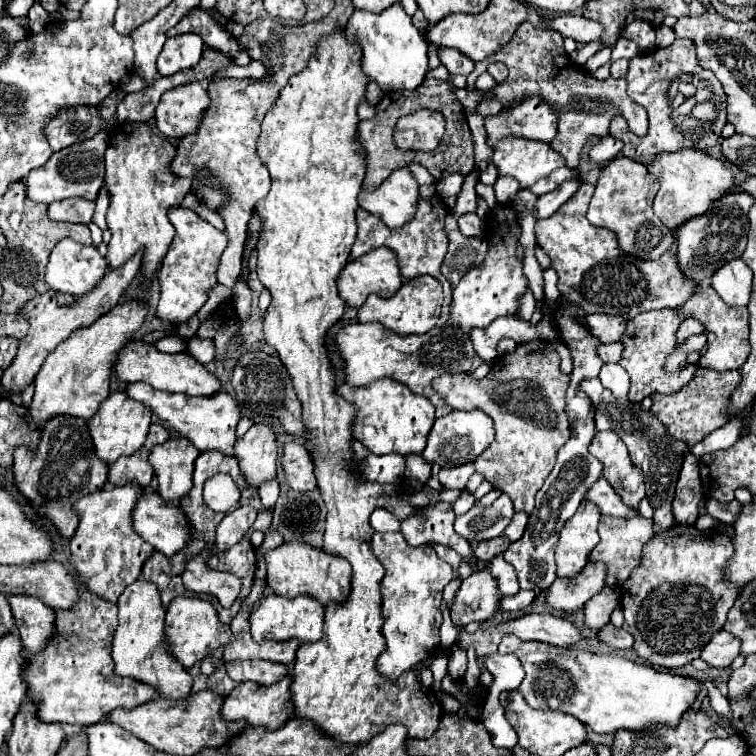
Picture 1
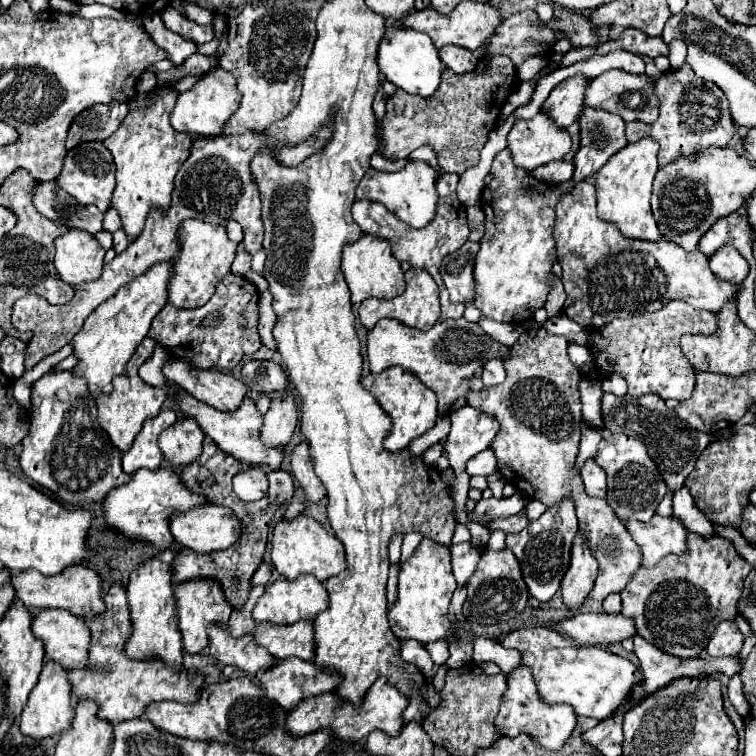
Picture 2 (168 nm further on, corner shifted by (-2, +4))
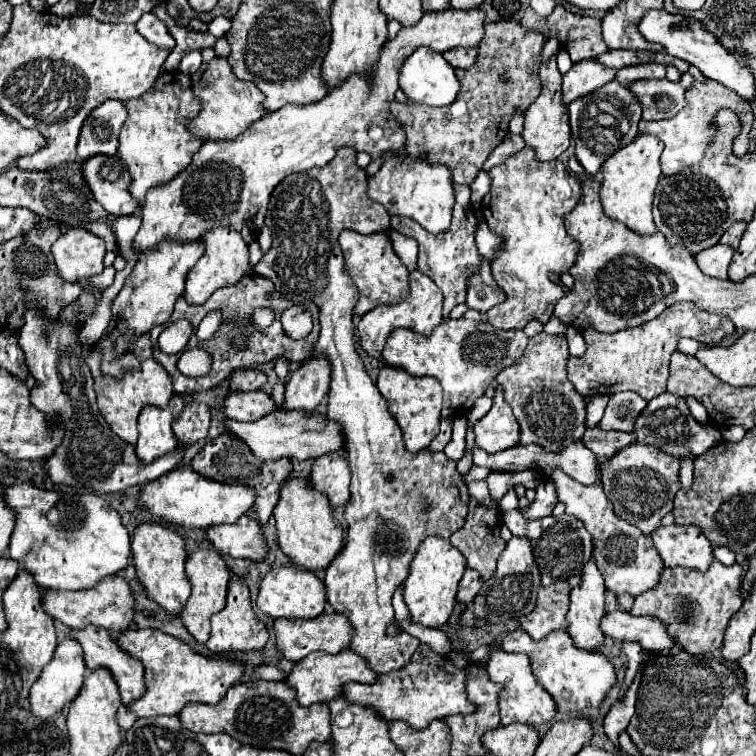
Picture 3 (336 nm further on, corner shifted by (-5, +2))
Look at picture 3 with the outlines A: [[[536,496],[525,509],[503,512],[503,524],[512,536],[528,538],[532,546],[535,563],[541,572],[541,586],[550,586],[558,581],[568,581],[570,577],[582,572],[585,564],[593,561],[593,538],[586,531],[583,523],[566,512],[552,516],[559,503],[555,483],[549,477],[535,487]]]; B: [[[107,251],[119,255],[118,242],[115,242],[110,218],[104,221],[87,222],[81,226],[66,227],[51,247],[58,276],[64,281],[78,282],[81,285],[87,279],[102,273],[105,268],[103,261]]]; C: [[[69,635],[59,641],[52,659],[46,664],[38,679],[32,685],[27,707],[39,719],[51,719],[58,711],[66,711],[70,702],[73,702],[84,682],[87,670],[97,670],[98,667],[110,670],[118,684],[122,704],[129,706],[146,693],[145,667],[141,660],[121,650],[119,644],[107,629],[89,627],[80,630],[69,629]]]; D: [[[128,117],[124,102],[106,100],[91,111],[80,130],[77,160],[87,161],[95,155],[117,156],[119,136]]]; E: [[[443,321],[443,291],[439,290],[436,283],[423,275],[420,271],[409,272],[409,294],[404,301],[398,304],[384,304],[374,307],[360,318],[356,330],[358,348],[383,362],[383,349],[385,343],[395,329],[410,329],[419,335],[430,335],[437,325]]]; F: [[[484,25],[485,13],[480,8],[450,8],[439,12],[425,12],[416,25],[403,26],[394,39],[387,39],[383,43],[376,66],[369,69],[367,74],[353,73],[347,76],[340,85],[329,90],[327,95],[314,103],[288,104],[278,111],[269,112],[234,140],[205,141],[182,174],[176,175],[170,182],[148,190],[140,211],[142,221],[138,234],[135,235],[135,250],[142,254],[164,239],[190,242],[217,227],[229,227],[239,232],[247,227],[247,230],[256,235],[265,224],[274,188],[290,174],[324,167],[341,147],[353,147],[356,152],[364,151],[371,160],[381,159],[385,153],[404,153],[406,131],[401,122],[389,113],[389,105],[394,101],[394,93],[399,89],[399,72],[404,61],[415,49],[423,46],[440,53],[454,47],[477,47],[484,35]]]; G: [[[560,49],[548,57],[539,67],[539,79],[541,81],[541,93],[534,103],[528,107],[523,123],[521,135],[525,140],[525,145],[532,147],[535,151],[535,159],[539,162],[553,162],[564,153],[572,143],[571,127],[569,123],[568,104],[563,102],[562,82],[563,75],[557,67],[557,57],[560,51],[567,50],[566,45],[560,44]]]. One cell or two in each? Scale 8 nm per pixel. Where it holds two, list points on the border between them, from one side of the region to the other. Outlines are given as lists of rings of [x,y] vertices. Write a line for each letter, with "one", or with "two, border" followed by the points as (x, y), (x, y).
A: two, border (518, 512), (527, 518), (551, 515)
B: two, border (84, 225), (86, 229), (102, 239), (107, 250)
C: two, border (68, 636), (72, 637), (81, 647), (85, 665), (88, 669)
D: one
E: one
F: one
G: one

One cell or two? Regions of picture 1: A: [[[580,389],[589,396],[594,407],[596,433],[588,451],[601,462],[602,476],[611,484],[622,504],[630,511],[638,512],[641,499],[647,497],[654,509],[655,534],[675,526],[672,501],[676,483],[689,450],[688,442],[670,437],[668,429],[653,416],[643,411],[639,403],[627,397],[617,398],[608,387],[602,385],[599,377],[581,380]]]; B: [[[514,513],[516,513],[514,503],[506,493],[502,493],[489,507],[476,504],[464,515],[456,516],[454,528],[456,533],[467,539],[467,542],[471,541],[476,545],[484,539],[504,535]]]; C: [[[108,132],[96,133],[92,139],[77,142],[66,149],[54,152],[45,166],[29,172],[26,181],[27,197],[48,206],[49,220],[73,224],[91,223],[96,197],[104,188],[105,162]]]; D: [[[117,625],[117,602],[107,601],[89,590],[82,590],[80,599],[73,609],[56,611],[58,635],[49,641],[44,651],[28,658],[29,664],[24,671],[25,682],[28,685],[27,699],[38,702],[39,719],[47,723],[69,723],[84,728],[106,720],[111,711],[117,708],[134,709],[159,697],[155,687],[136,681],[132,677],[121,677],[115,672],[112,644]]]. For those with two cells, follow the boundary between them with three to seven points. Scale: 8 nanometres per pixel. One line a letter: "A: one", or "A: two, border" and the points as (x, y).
A: two, border (598, 432), (610, 429), (622, 440), (630, 460), (641, 470), (646, 495)
B: one
C: two, border (93, 202), (81, 197), (72, 197), (55, 200), (48, 206)
D: one

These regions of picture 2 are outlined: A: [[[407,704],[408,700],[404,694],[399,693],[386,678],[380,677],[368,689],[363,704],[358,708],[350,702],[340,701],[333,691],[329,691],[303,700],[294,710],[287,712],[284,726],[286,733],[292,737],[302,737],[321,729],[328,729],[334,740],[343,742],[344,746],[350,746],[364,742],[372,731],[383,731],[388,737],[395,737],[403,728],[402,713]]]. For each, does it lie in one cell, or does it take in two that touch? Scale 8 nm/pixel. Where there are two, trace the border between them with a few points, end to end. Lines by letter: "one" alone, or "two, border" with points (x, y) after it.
A: one

